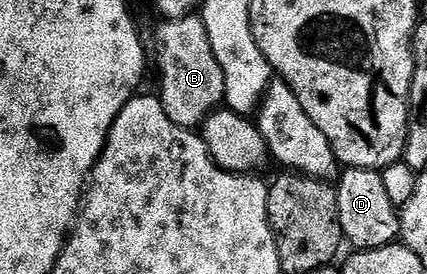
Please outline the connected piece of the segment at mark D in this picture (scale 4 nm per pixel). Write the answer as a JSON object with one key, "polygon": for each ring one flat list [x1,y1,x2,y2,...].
{"polygon":[[345,167,336,180,337,212,344,242,353,246,354,252,370,251,380,247,390,247,398,242,401,234,399,208,391,205,391,196,383,186,380,171]]}

